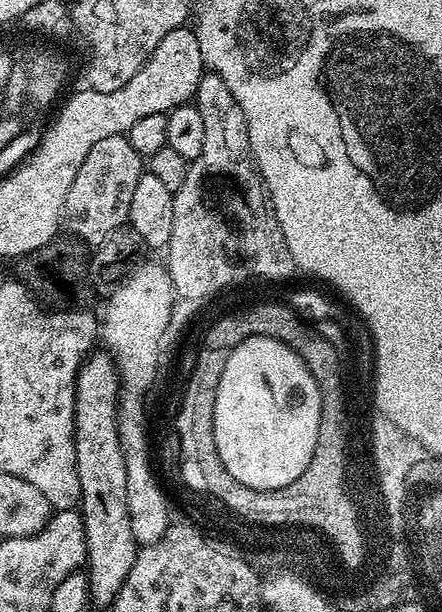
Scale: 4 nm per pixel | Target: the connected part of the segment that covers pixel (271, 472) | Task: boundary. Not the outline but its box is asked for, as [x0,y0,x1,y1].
[215,336,321,491]

